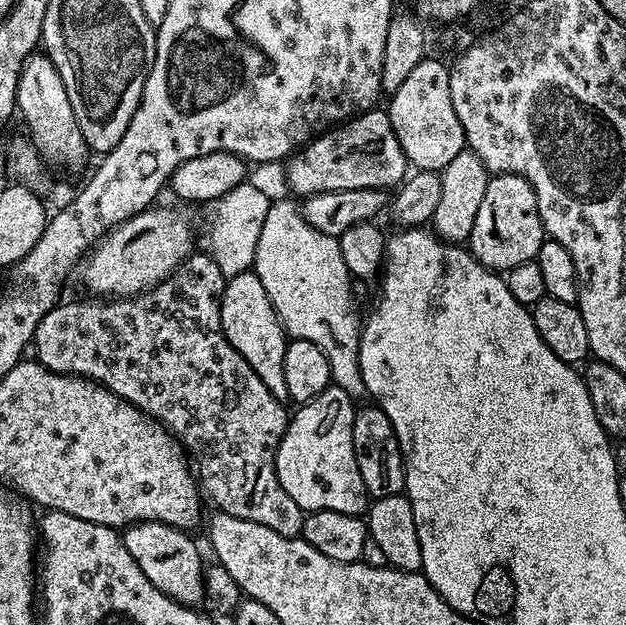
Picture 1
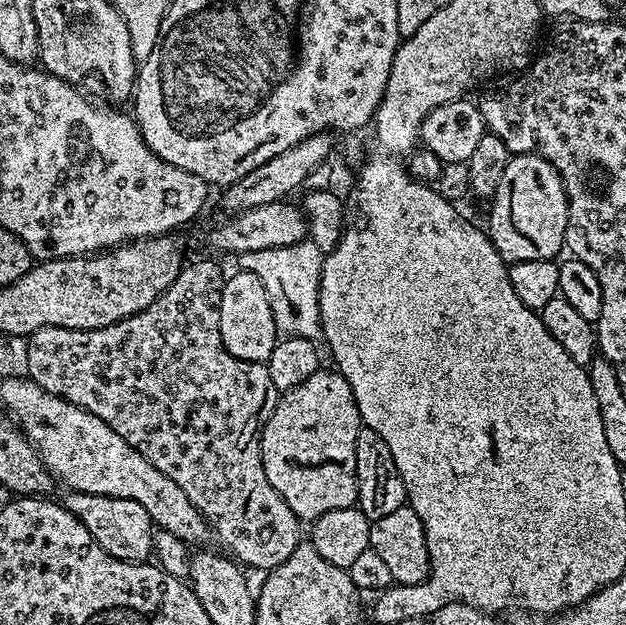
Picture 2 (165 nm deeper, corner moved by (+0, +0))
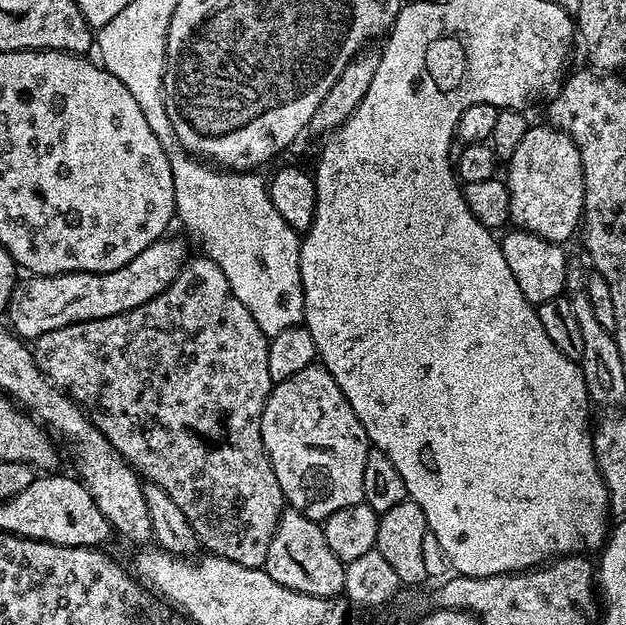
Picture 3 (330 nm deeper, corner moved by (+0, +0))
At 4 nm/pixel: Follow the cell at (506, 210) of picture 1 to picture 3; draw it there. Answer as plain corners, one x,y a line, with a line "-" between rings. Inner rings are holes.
544,122
537,128
528,127
506,168
510,220
519,231
533,232
556,244
568,242
575,232
577,235
584,215
584,175
578,146
565,132

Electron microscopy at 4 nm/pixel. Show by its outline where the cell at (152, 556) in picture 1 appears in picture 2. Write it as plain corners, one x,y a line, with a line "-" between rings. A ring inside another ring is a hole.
71,490
63,493
62,503
66,510
75,514
90,530
94,542
119,560
134,560
144,562
154,552
154,525
150,514
146,514
143,506
138,502
126,498
110,498
102,494
86,494
85,492
74,492

